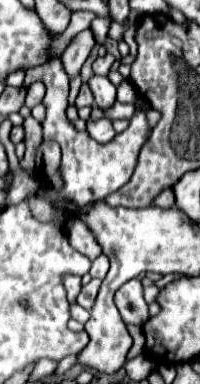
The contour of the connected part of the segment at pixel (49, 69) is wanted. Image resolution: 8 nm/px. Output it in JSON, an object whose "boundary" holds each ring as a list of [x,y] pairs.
{"boundary":[[[52,58],[52,60],[48,60],[48,62],[40,64],[40,66],[28,68],[24,84],[34,84],[34,82],[42,82],[46,86],[46,96],[44,96],[46,120],[42,122],[44,140],[54,140],[62,148],[60,172],[62,172],[62,178],[64,178],[66,184],[64,184],[62,192],[48,190],[48,198],[52,202],[56,202],[58,206],[62,206],[64,210],[74,212],[78,206],[90,204],[94,200],[104,200],[108,194],[122,188],[130,180],[130,176],[132,176],[132,172],[136,168],[140,148],[150,138],[150,126],[148,126],[148,120],[146,120],[146,110],[136,108],[136,112],[134,112],[134,116],[130,120],[130,126],[122,134],[118,134],[108,144],[98,144],[96,140],[90,138],[88,132],[78,132],[66,118],[68,74],[64,72],[62,58]]]}

